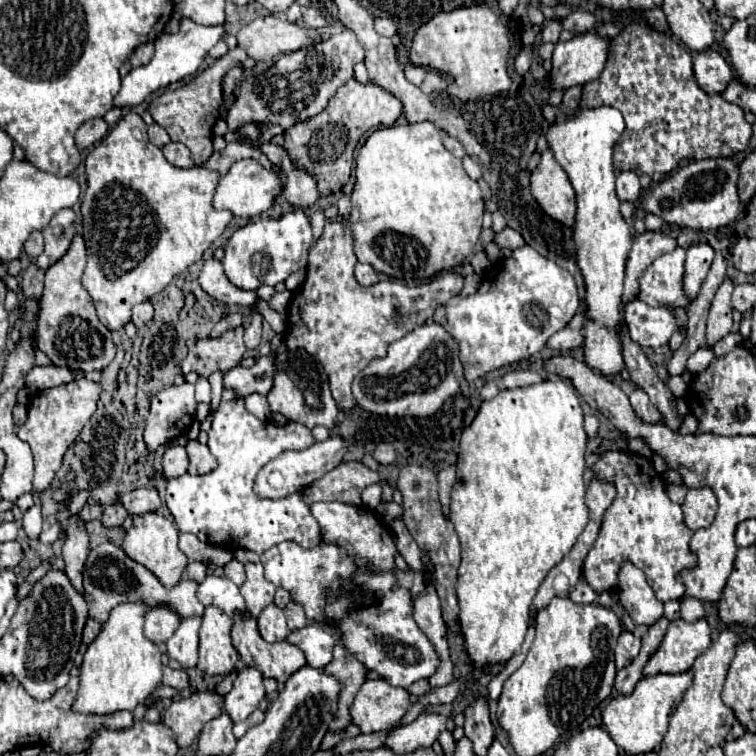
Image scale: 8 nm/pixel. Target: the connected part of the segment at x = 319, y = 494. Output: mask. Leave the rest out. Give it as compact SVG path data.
M342 462L330 474L314 482L314 490L310 490L310 498L306 498L306 502L314 504L318 500L338 500L360 506L360 492L378 480L378 472L366 468L362 462Z

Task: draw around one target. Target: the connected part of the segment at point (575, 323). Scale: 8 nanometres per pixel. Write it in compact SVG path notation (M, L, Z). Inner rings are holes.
M578 310L574 314L574 318L568 322L568 326L562 328L560 332L556 332L548 340L548 346L554 348L554 350L574 350L574 348L580 348L582 342L584 342L584 336L582 336L584 322L586 322L586 316L582 314L582 310Z

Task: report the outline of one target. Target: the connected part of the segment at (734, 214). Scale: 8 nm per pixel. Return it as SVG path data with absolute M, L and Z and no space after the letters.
M706 158L690 162L668 174L654 190L646 192L642 206L646 212L662 216L668 224L678 224L680 228L694 230L716 230L730 226L740 214L740 196L738 196L738 174L740 168L732 158Z

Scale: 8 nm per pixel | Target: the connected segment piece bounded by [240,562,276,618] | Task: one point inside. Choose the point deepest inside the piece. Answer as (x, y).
(257, 591)

